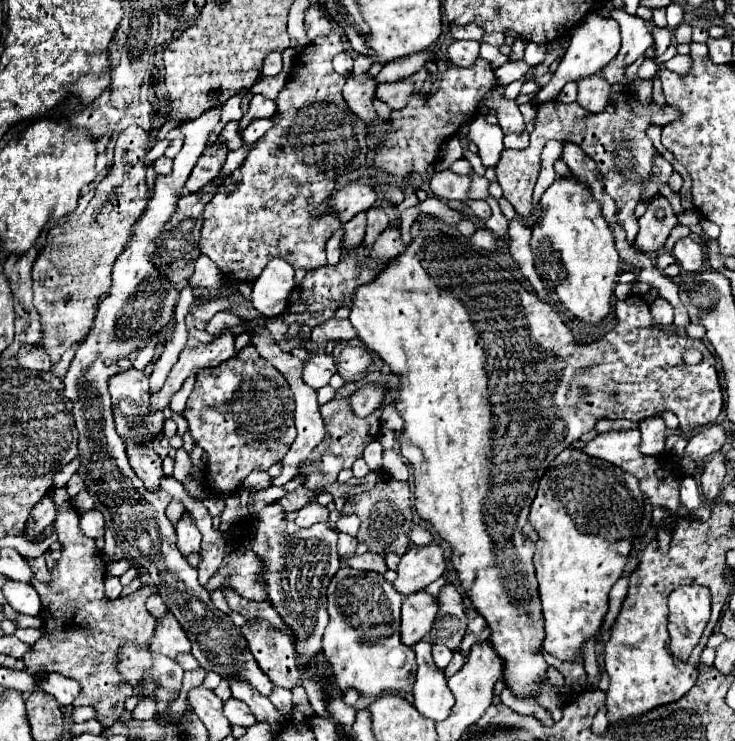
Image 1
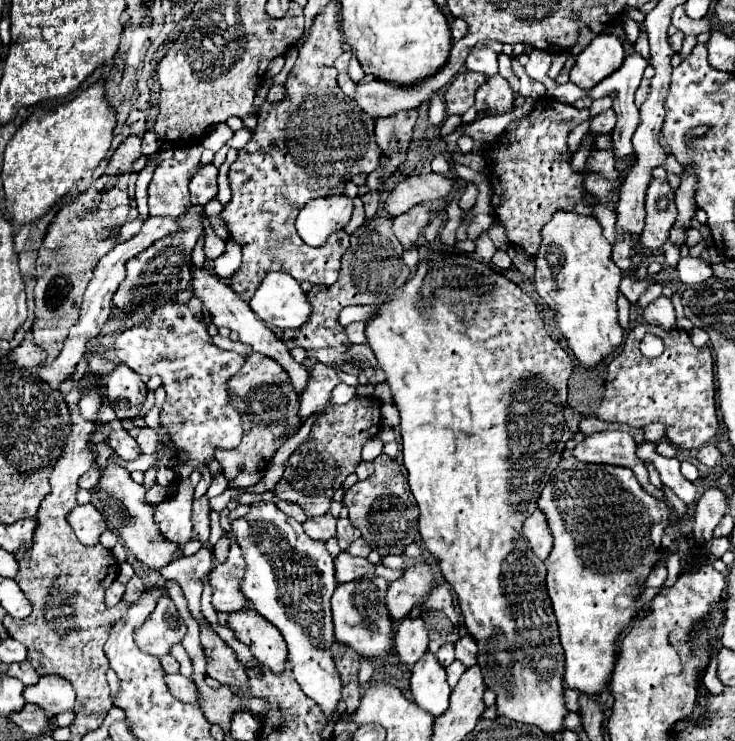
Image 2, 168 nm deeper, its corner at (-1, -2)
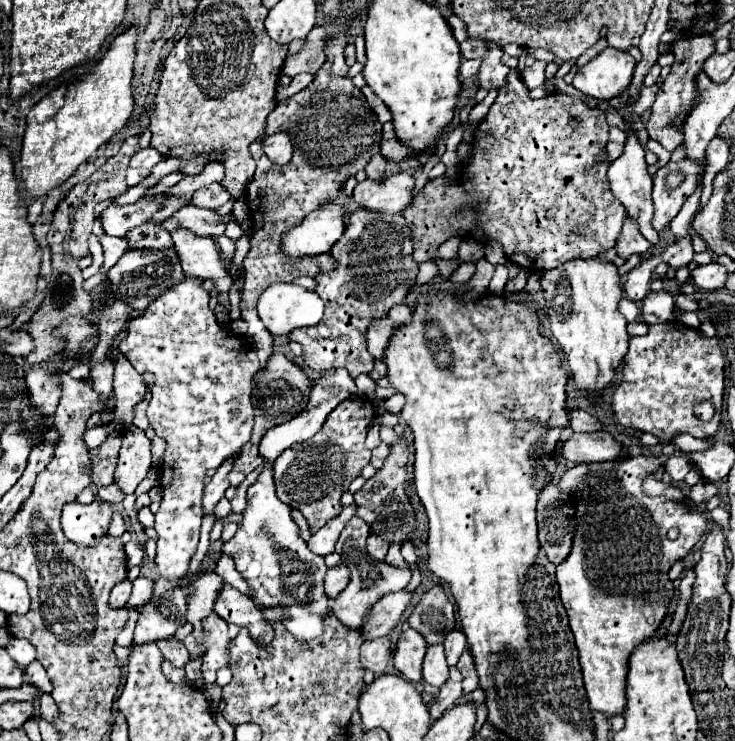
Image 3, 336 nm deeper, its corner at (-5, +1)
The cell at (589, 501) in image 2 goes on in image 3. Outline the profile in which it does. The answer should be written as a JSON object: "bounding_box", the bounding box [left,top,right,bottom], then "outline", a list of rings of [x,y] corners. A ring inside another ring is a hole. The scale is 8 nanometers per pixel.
{"bounding_box":[556,456,710,716],"outline":[[[628,456],[610,462],[578,464],[566,470],[560,480],[562,490],[570,488],[576,492],[576,536],[570,556],[556,566],[556,578],[580,652],[580,666],[590,706],[606,716],[618,716],[624,712],[628,658],[636,646],[656,634],[668,614],[668,606],[676,594],[676,586],[668,578],[668,570],[676,560],[682,560],[696,548],[710,526],[708,514],[692,510],[686,502],[650,498],[644,494],[642,480],[646,476],[654,476],[658,468],[660,462],[654,456]],[[670,528],[680,530],[678,540],[668,540],[666,532]]]}

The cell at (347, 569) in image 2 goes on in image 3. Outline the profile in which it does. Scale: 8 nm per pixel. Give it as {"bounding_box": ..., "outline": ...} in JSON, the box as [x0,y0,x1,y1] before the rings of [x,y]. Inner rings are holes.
{"bounding_box":[324,562,350,600],"outline":[[[344,562],[334,566],[334,568],[328,568],[326,578],[324,578],[324,592],[328,594],[328,598],[330,600],[336,598],[346,588],[348,580],[350,580],[350,570]]]}

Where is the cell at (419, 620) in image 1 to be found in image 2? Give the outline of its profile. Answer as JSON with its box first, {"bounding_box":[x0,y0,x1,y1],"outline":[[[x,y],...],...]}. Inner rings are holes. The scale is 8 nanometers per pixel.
{"bounding_box":[394,617,428,665],"outline":[[[404,617],[396,629],[394,637],[394,651],[398,653],[404,665],[414,665],[428,647],[428,631],[424,619],[418,617]]]}

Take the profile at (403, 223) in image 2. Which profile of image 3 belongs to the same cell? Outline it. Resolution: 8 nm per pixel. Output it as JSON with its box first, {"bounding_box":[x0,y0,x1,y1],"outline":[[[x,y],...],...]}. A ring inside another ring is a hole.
{"bounding_box":[404,70,626,272],"outline":[[[510,70],[510,74],[508,74],[508,86],[504,86],[504,90],[498,92],[494,106],[490,108],[490,112],[486,114],[486,118],[476,126],[474,142],[472,142],[472,156],[468,158],[466,166],[462,168],[460,176],[456,178],[456,182],[450,184],[446,176],[436,178],[434,182],[426,184],[422,188],[422,192],[416,196],[416,202],[412,206],[408,206],[408,210],[404,210],[406,222],[408,222],[410,230],[412,230],[414,260],[418,264],[422,264],[426,260],[436,260],[438,258],[438,246],[442,242],[446,242],[448,238],[454,238],[454,236],[472,238],[472,240],[476,240],[480,244],[488,242],[484,238],[496,240],[496,242],[502,244],[502,248],[504,248],[504,252],[506,252],[506,256],[508,256],[510,262],[522,266],[524,270],[530,270],[530,272],[552,270],[552,268],[558,268],[560,264],[576,260],[576,258],[594,258],[598,254],[604,254],[606,250],[610,250],[614,246],[614,242],[616,242],[616,238],[620,234],[620,228],[622,228],[622,224],[626,220],[624,206],[620,206],[620,202],[614,198],[614,194],[608,188],[608,180],[606,180],[608,164],[594,160],[594,156],[600,154],[606,148],[606,142],[608,142],[608,124],[606,124],[604,110],[600,110],[600,108],[592,110],[580,98],[574,98],[574,96],[568,96],[568,94],[562,94],[562,92],[552,92],[552,94],[548,94],[542,100],[534,100],[534,98],[530,98],[530,90],[524,86],[518,70]],[[570,118],[574,118],[576,124],[570,124]],[[496,122],[504,122],[504,126],[500,126],[500,130],[496,130]]]}

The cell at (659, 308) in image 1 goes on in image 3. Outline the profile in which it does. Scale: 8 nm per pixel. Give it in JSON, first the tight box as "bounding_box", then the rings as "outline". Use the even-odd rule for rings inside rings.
{"bounding_box":[642,290,674,324],"outline":[[[660,290],[660,292],[648,292],[648,296],[642,302],[642,318],[646,324],[664,324],[674,320],[672,314],[674,308],[674,296]]]}

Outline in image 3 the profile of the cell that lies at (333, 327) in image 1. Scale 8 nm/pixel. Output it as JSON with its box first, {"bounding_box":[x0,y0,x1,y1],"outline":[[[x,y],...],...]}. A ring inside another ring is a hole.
{"bounding_box":[366,318,400,360],"outline":[[[380,318],[376,322],[370,324],[368,332],[366,332],[366,342],[368,342],[368,350],[376,360],[384,358],[386,346],[390,342],[390,338],[394,336],[396,328],[400,328],[398,322],[394,322],[392,318]]]}

